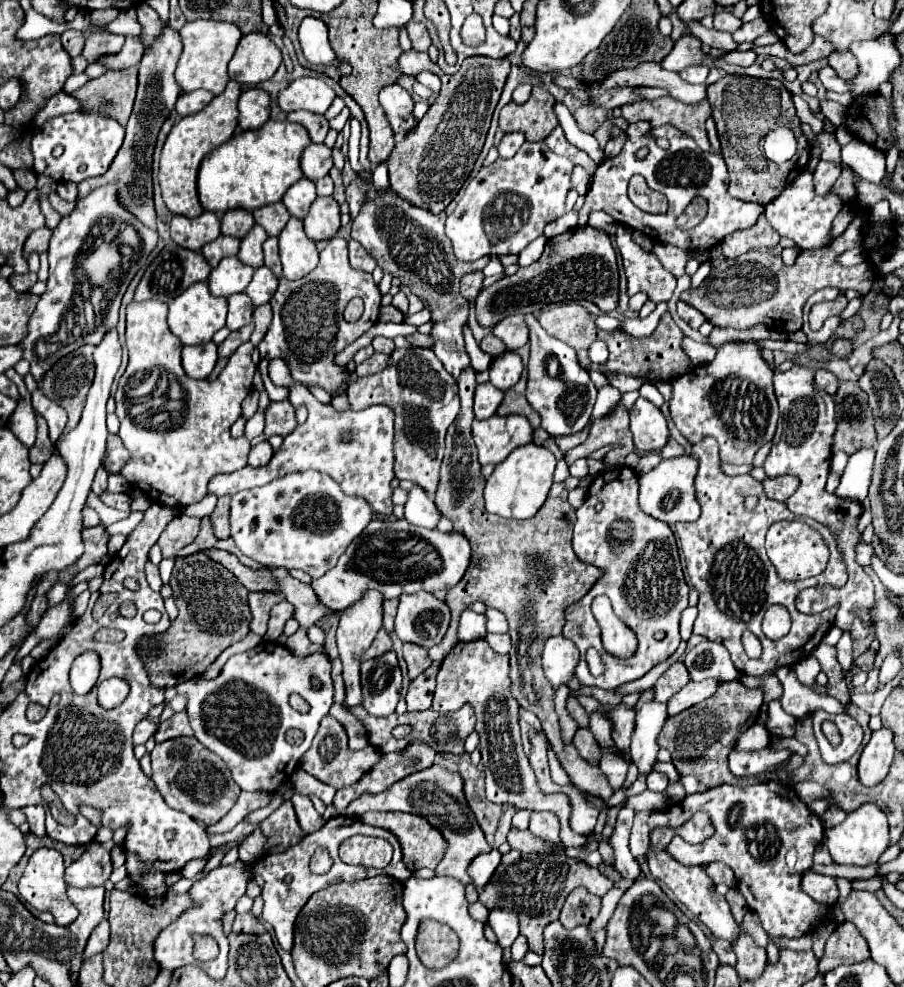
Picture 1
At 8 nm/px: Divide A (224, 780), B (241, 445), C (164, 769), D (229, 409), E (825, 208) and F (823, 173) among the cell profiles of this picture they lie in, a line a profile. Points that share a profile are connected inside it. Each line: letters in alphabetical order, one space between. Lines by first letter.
A C
B D
E
F

